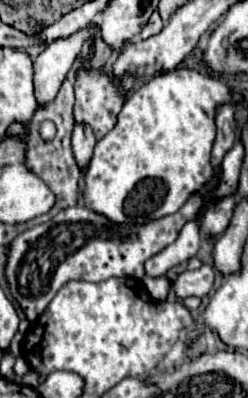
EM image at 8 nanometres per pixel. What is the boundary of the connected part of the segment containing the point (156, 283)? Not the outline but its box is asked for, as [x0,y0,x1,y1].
[143,276,171,300]

